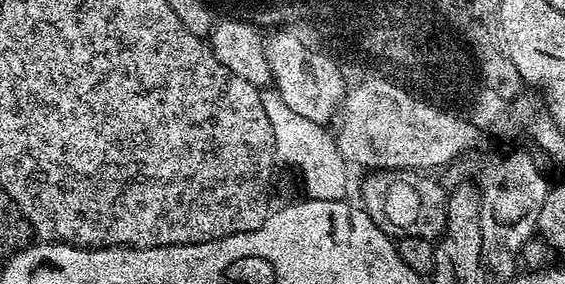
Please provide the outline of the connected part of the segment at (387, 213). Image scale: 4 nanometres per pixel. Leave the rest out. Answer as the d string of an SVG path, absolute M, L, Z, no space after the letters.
M391 169L376 170L366 175L368 176L362 184L361 203L374 222L387 230L394 229L405 237L419 236L431 242L441 237L450 192L444 188L437 175Z

